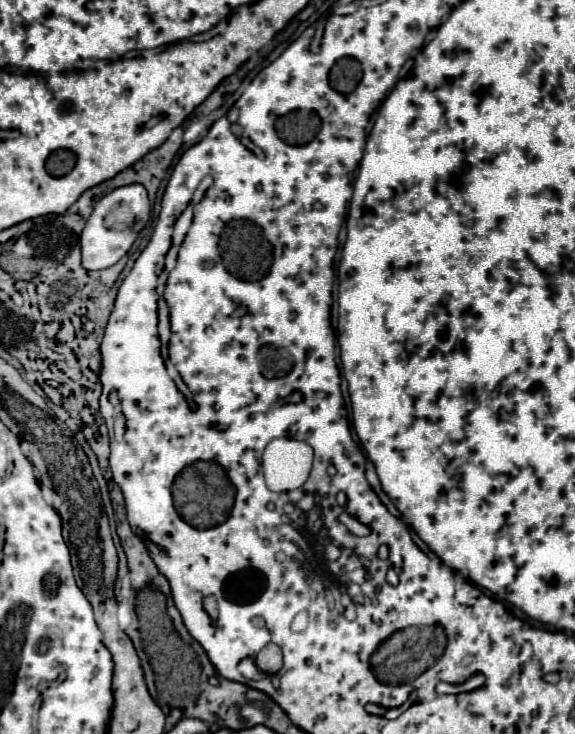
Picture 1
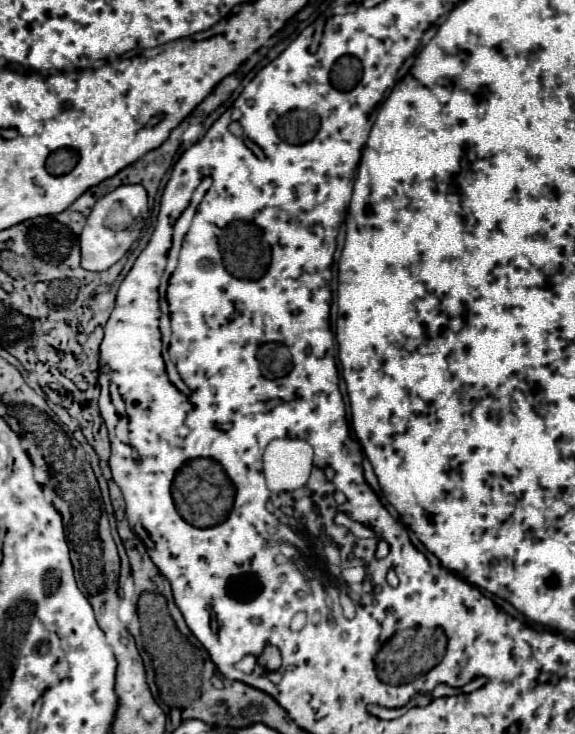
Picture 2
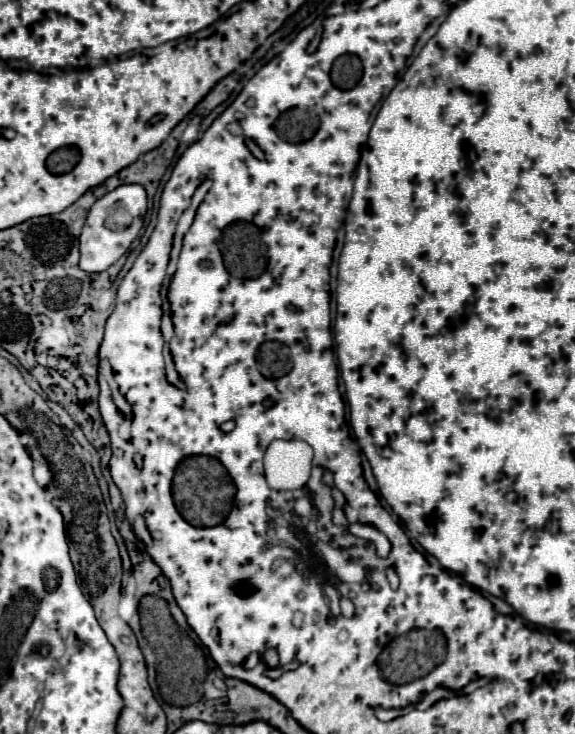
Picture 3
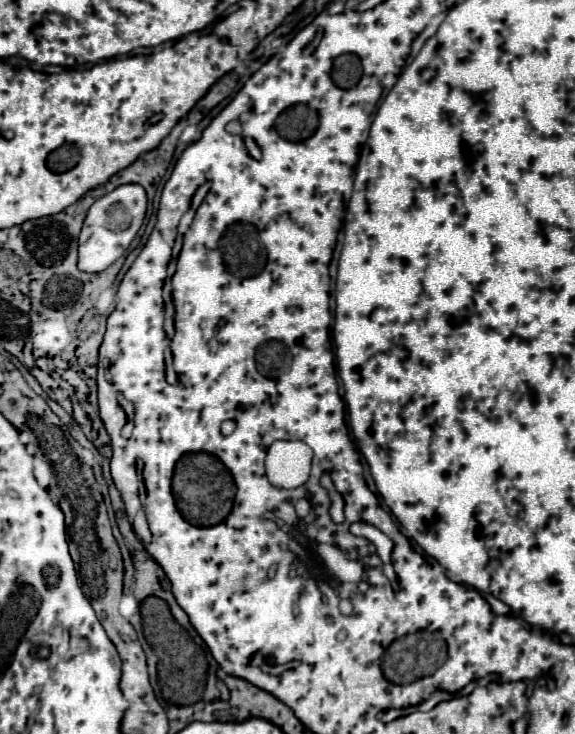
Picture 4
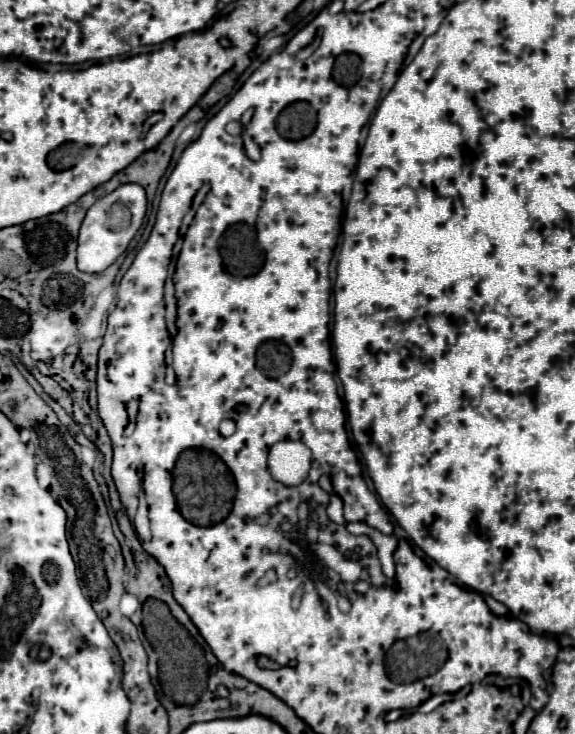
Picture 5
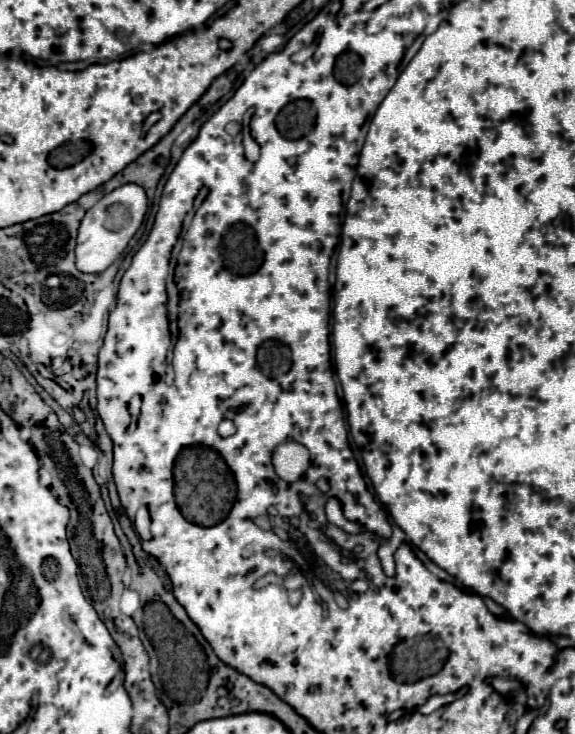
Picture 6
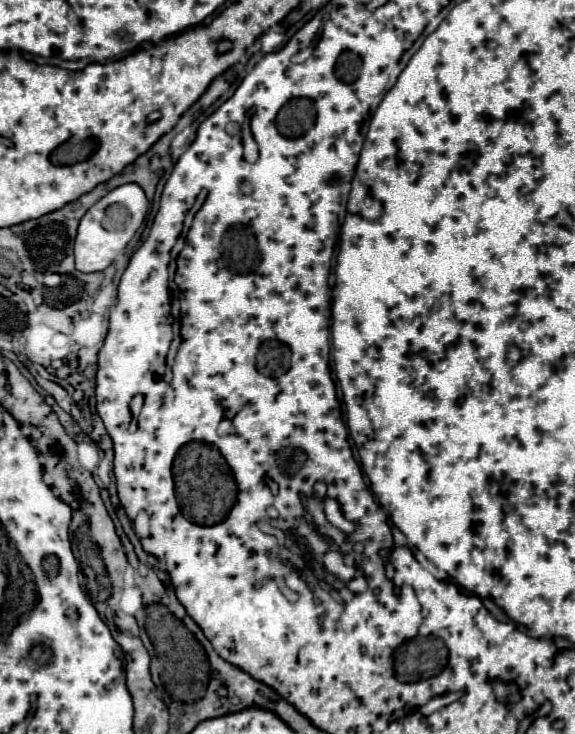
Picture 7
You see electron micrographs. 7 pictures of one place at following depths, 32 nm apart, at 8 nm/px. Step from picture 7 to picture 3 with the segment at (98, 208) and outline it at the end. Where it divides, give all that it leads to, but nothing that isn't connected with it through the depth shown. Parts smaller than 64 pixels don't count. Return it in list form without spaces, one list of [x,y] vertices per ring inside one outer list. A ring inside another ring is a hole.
[[[124,184],[124,186],[118,186],[116,190],[108,192],[100,200],[96,200],[94,206],[90,208],[90,214],[86,218],[84,230],[80,234],[80,268],[86,270],[86,272],[104,272],[116,260],[120,260],[126,254],[126,250],[130,248],[132,240],[138,236],[138,232],[142,228],[142,218],[144,218],[146,210],[148,210],[146,190],[140,184]]]

